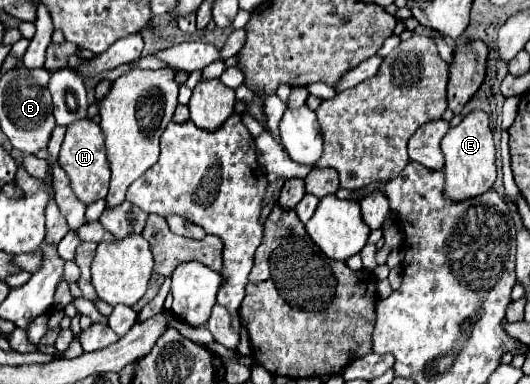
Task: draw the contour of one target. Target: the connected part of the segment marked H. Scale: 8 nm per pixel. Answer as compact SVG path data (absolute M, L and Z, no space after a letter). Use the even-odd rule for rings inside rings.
M83 119L81 123L73 123L73 127L67 129L65 141L59 151L59 163L67 171L77 199L81 199L85 205L89 205L97 199L105 199L105 195L109 191L111 171L109 171L109 161L107 161L107 153L105 153L105 135L95 121Z

